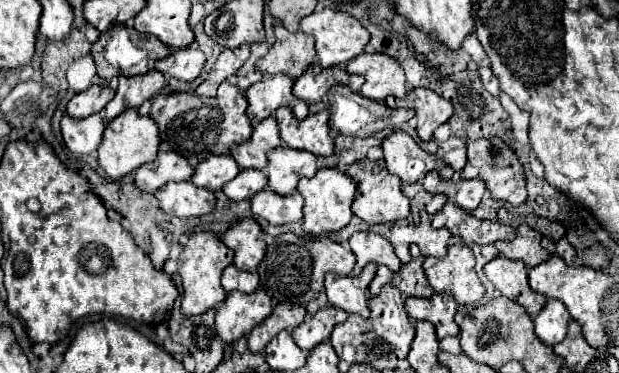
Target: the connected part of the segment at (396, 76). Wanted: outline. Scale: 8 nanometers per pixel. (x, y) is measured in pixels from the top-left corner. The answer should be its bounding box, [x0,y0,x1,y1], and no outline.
[347,54,407,102]

